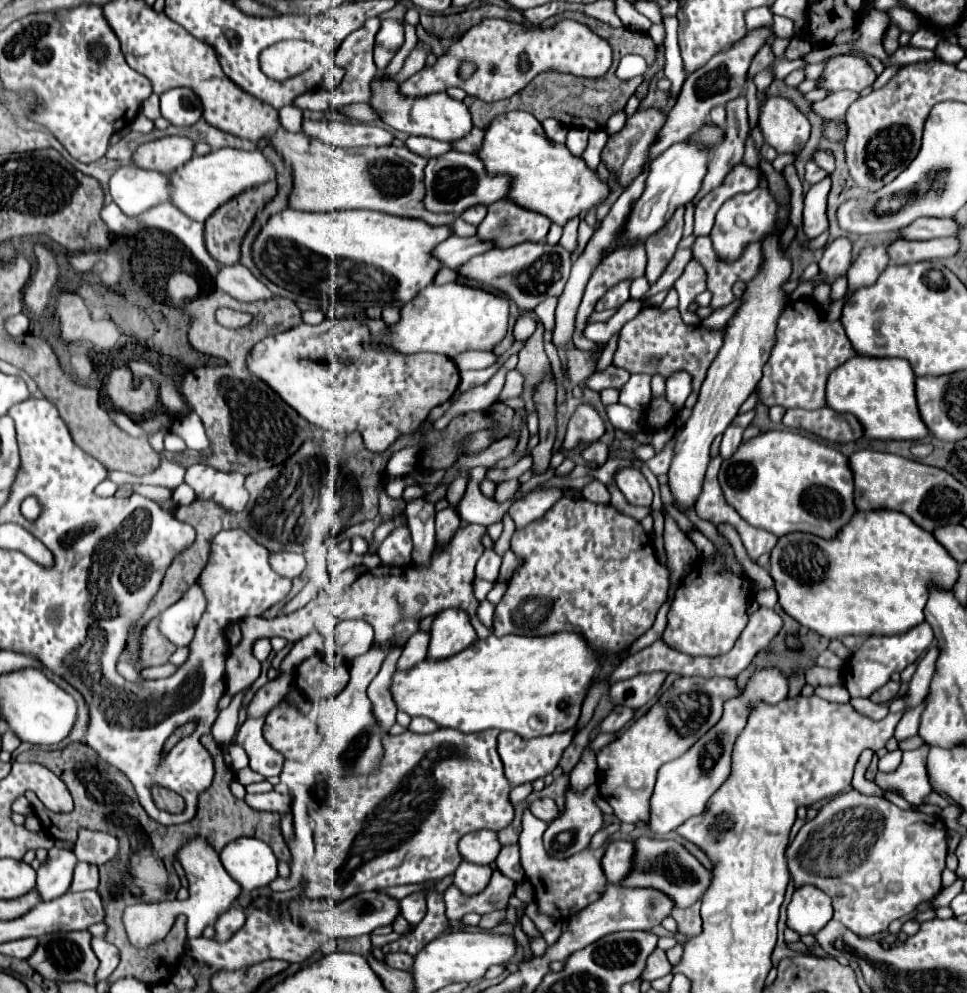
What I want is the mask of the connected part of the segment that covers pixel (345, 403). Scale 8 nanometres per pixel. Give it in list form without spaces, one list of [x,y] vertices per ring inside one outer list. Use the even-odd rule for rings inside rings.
[[[359,315],[325,319],[321,325],[299,325],[259,341],[249,355],[249,371],[255,377],[261,377],[309,423],[339,435],[359,431],[364,443],[370,443],[369,450],[376,453],[387,450],[399,436],[413,433],[433,407],[443,405],[453,397],[459,385],[459,369],[455,369],[453,359],[441,353],[405,355],[397,353],[393,347],[379,347]]]

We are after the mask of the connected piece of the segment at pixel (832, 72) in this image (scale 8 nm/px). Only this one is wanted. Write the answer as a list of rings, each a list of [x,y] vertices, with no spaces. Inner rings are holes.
[[[837,55],[825,59],[825,67],[817,81],[817,87],[825,89],[827,93],[837,91],[861,93],[875,79],[877,75],[873,67],[867,63],[867,59],[857,55]]]

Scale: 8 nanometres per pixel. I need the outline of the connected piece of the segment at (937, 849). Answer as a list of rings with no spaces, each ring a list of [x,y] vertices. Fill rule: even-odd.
[[[851,789],[827,801],[815,819],[807,821],[785,851],[787,867],[795,889],[815,885],[833,899],[835,917],[857,937],[873,937],[887,931],[889,923],[907,917],[923,901],[935,897],[941,889],[941,873],[947,857],[947,827],[941,817],[917,809],[903,811],[881,797],[869,797]]]

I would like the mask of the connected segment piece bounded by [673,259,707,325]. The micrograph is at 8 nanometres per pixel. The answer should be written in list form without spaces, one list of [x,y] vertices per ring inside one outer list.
[[[691,259],[689,265],[685,267],[683,275],[675,281],[673,287],[675,287],[677,293],[679,293],[679,313],[681,313],[683,321],[685,321],[687,325],[699,323],[697,313],[691,313],[689,305],[691,305],[691,301],[693,301],[699,293],[703,293],[703,291],[707,289],[707,287],[705,287],[705,269],[703,269],[697,261]]]

